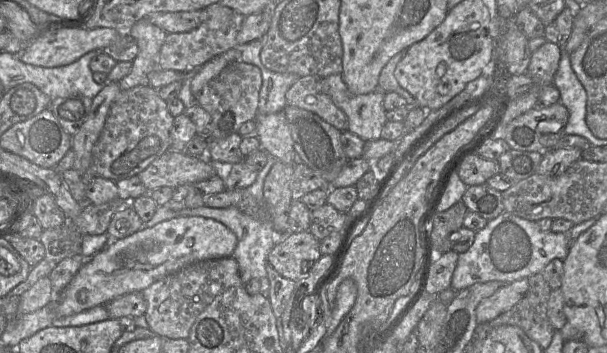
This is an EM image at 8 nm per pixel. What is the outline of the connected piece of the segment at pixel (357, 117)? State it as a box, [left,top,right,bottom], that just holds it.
[321,74,388,142]

